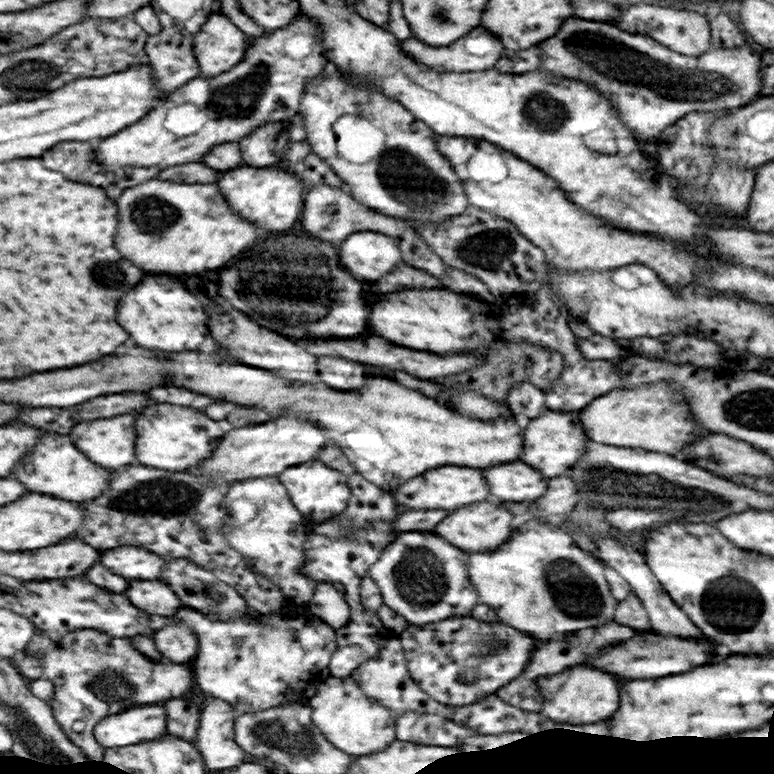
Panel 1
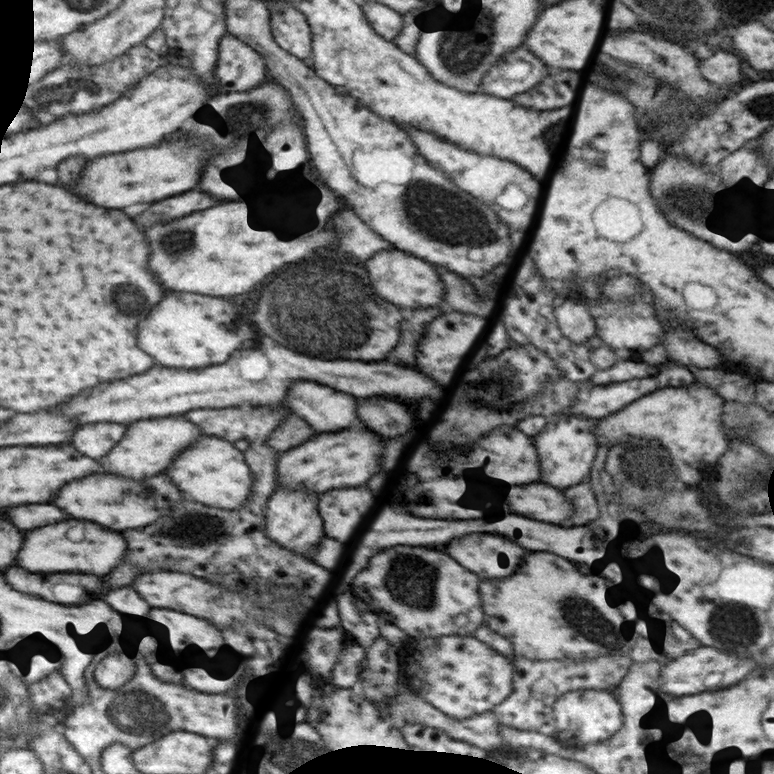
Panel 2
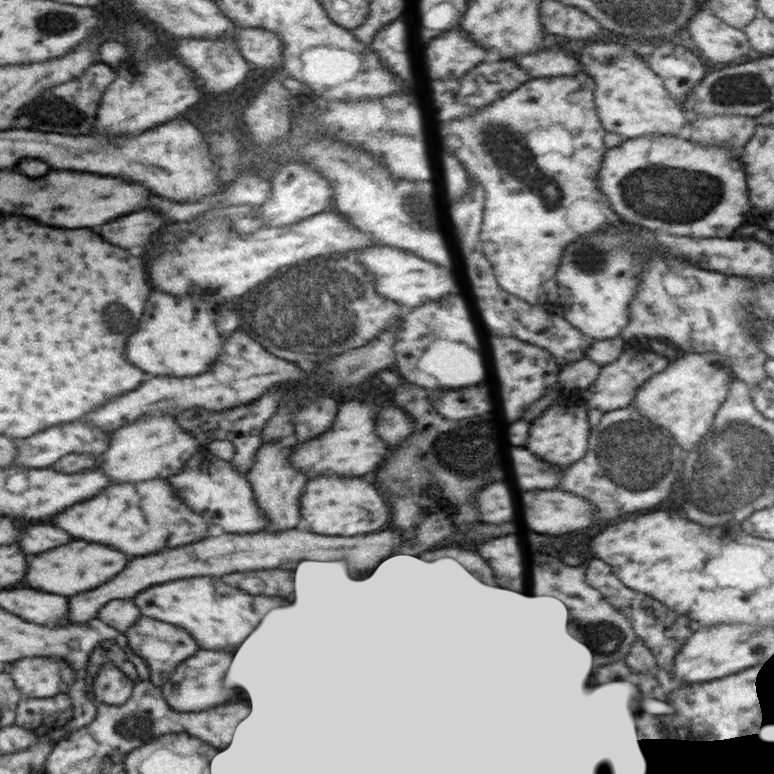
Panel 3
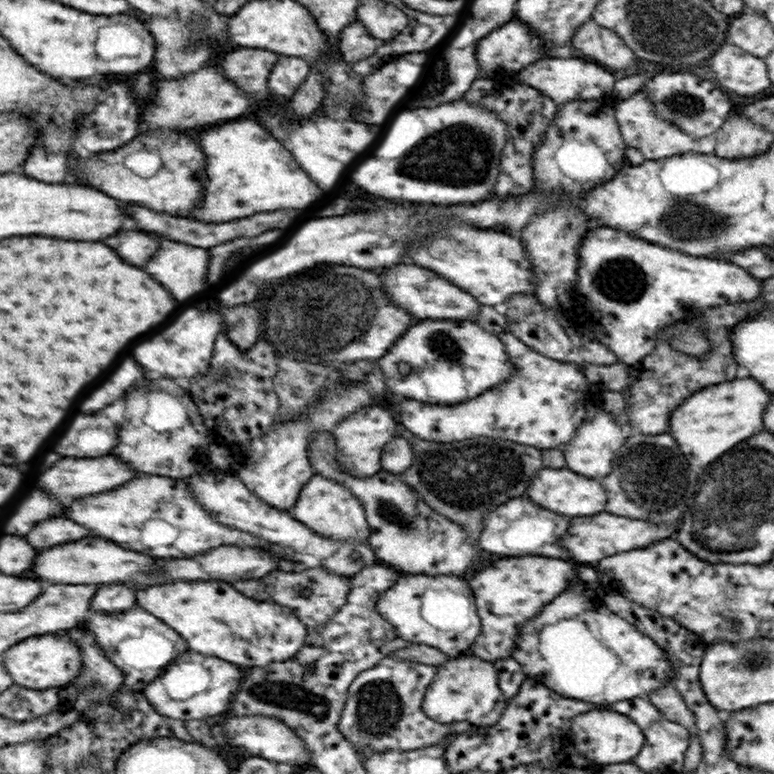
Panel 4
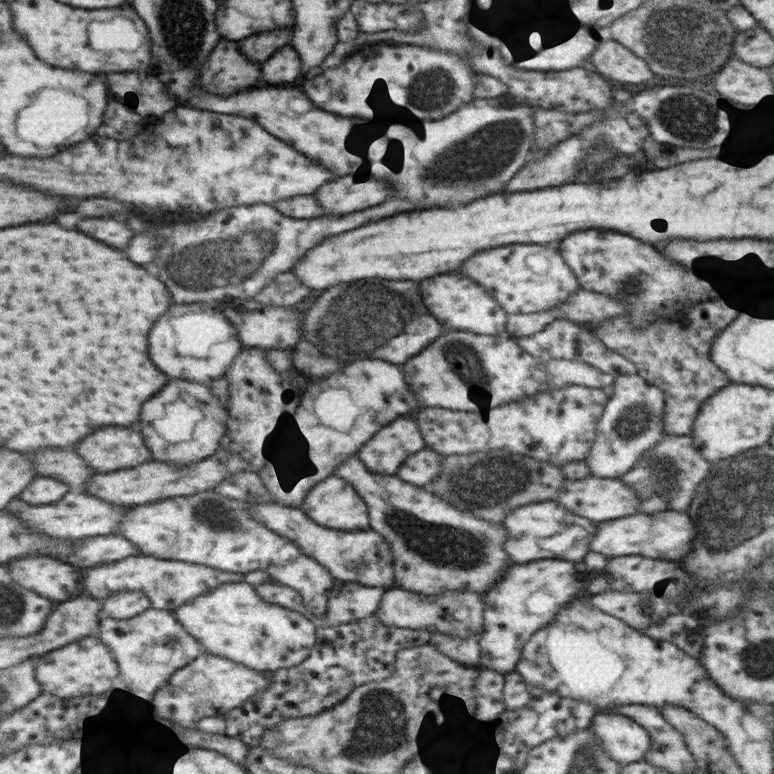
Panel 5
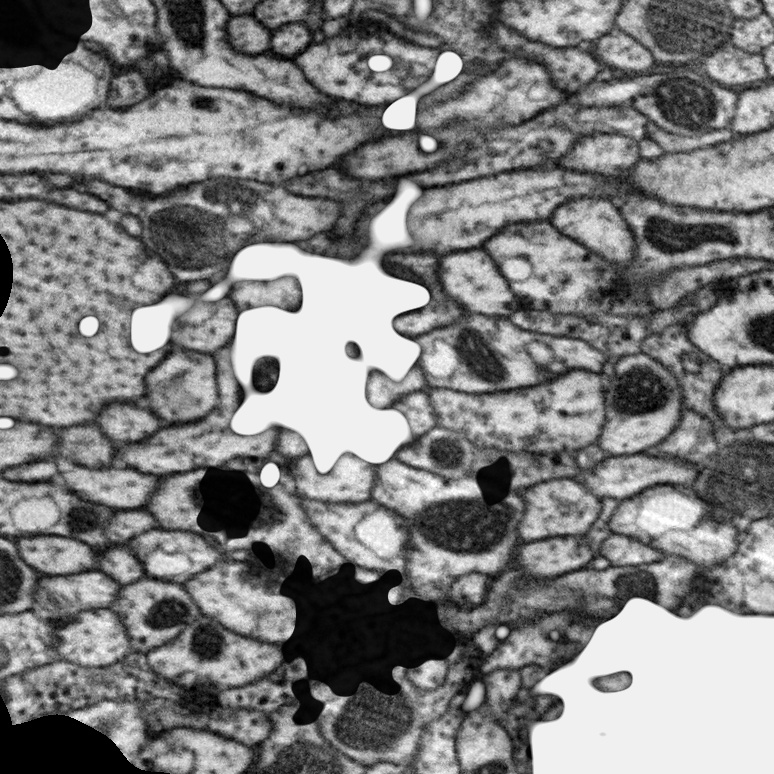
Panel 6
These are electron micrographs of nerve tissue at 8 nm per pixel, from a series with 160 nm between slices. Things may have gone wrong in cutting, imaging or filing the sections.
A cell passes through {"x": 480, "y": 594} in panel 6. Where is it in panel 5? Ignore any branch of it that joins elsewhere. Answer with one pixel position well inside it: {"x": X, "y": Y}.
{"x": 459, "y": 614}

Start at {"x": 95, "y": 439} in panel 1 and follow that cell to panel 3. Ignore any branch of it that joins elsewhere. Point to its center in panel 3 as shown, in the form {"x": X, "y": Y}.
{"x": 158, "y": 449}

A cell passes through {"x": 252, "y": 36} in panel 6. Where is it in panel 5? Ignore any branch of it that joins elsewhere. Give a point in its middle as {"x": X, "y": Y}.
{"x": 228, "y": 71}

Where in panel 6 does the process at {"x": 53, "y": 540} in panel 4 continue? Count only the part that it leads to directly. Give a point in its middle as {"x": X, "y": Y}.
{"x": 126, "y": 524}

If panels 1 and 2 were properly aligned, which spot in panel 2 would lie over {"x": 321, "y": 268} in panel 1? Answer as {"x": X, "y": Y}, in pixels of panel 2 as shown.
{"x": 338, "y": 295}

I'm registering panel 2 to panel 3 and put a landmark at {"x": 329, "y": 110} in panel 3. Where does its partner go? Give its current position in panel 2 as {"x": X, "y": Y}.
{"x": 356, "y": 109}

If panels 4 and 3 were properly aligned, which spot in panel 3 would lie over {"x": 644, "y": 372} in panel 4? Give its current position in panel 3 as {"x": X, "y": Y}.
{"x": 622, "y": 347}

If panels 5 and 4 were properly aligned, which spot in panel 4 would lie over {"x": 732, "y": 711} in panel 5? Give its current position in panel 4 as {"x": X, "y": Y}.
{"x": 731, "y": 710}

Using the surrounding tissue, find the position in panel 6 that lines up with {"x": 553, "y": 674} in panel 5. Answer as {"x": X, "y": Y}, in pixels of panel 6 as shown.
{"x": 545, "y": 653}

